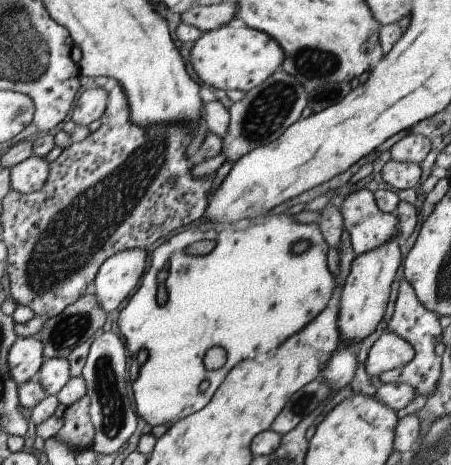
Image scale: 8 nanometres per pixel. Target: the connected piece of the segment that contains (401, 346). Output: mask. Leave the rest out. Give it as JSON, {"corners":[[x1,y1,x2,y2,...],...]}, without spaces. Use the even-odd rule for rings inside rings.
{"corners":[[387,332,373,342,365,359,366,373,373,376,405,366,414,357,414,350,402,336]]}

